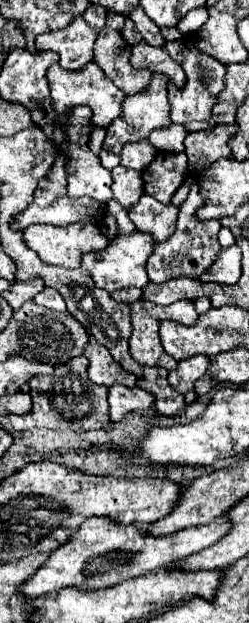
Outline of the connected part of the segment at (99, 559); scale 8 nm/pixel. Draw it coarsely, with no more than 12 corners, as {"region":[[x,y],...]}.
{"region":[[88,518],[18,586],[24,598],[110,588],[216,544],[212,524],[154,538]]}

